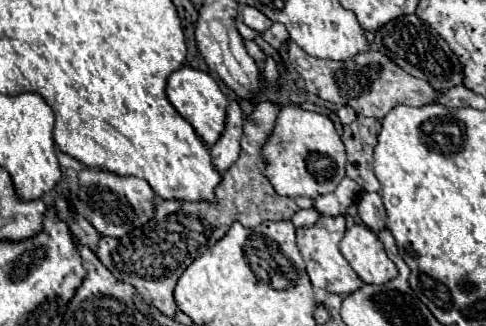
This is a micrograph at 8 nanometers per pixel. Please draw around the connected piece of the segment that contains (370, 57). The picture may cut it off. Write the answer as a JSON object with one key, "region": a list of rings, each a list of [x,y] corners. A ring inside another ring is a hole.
{"region":[[[289,40],[289,58],[287,58],[289,68],[295,68],[303,78],[305,86],[311,94],[317,94],[319,98],[333,102],[333,104],[347,104],[355,108],[359,116],[371,116],[377,120],[383,120],[397,104],[407,104],[407,106],[427,106],[437,102],[441,96],[441,90],[433,88],[429,82],[419,80],[411,74],[407,74],[403,68],[399,68],[389,56],[385,56],[379,50],[367,50],[357,54],[357,62],[353,60],[323,60],[309,56],[305,50],[301,50],[295,42]]]}

